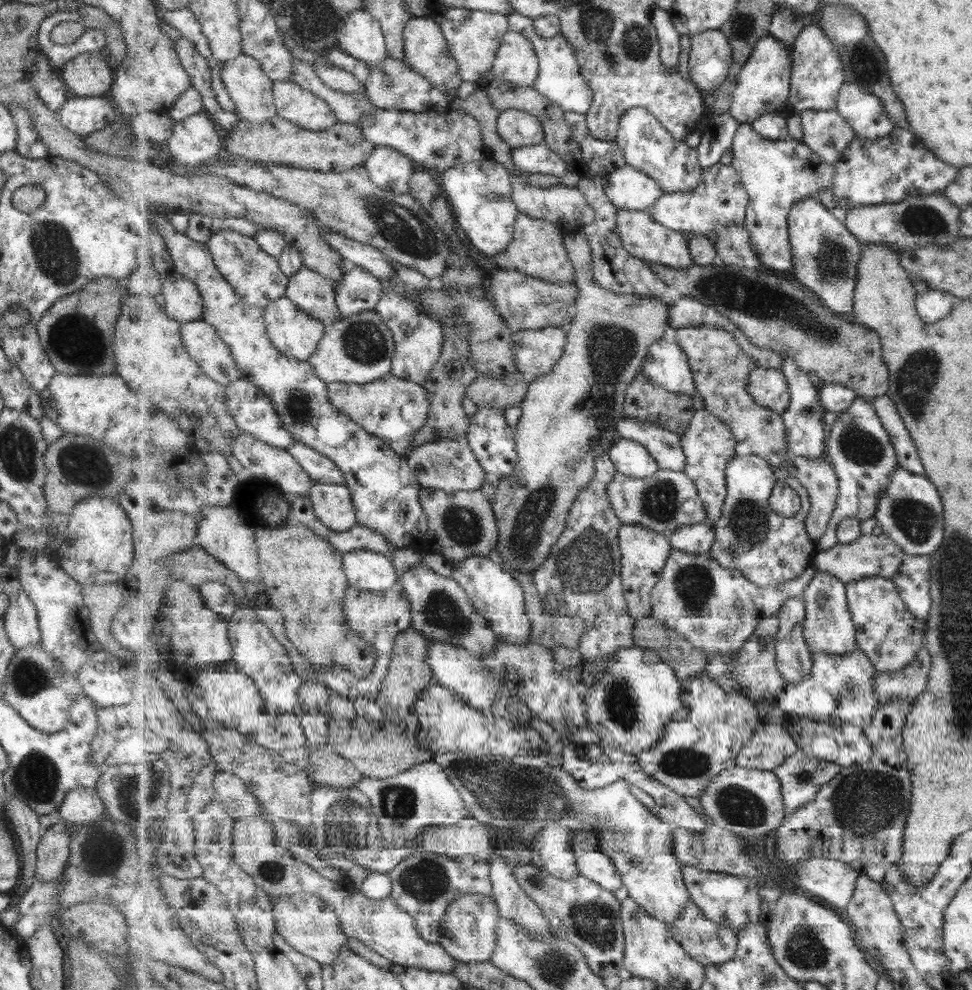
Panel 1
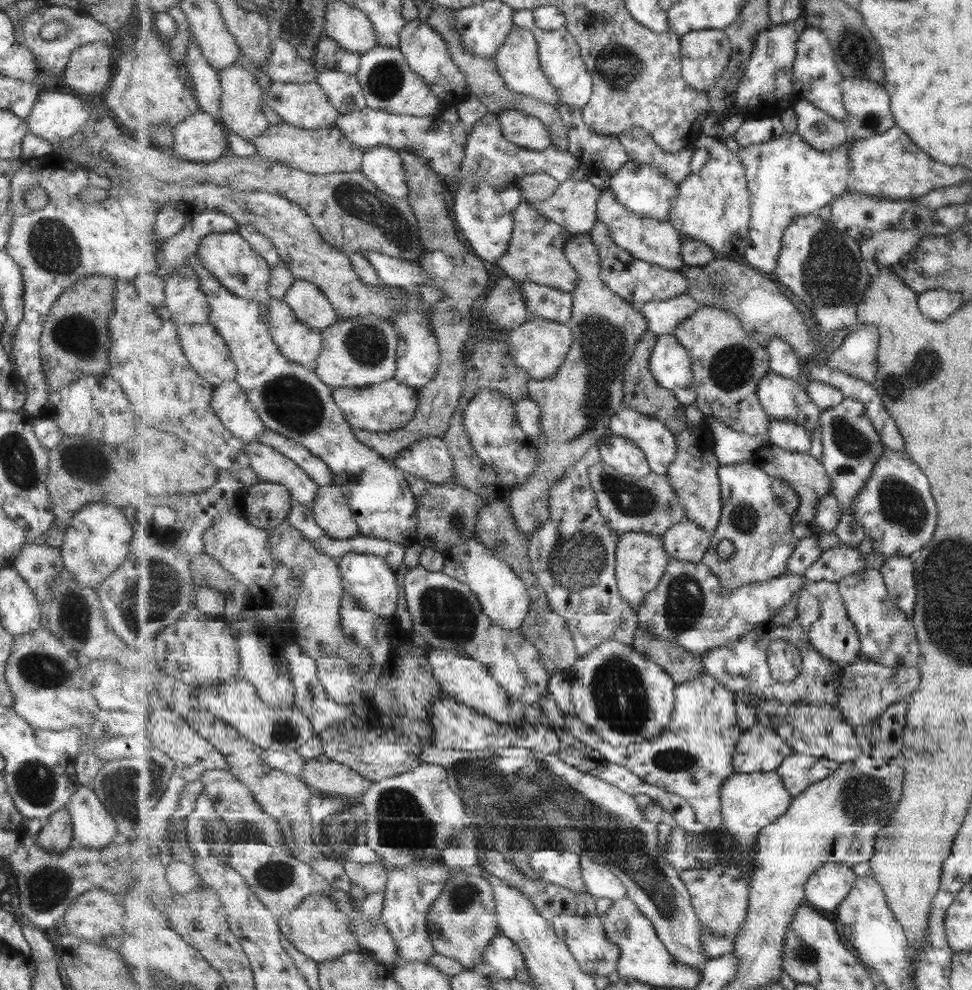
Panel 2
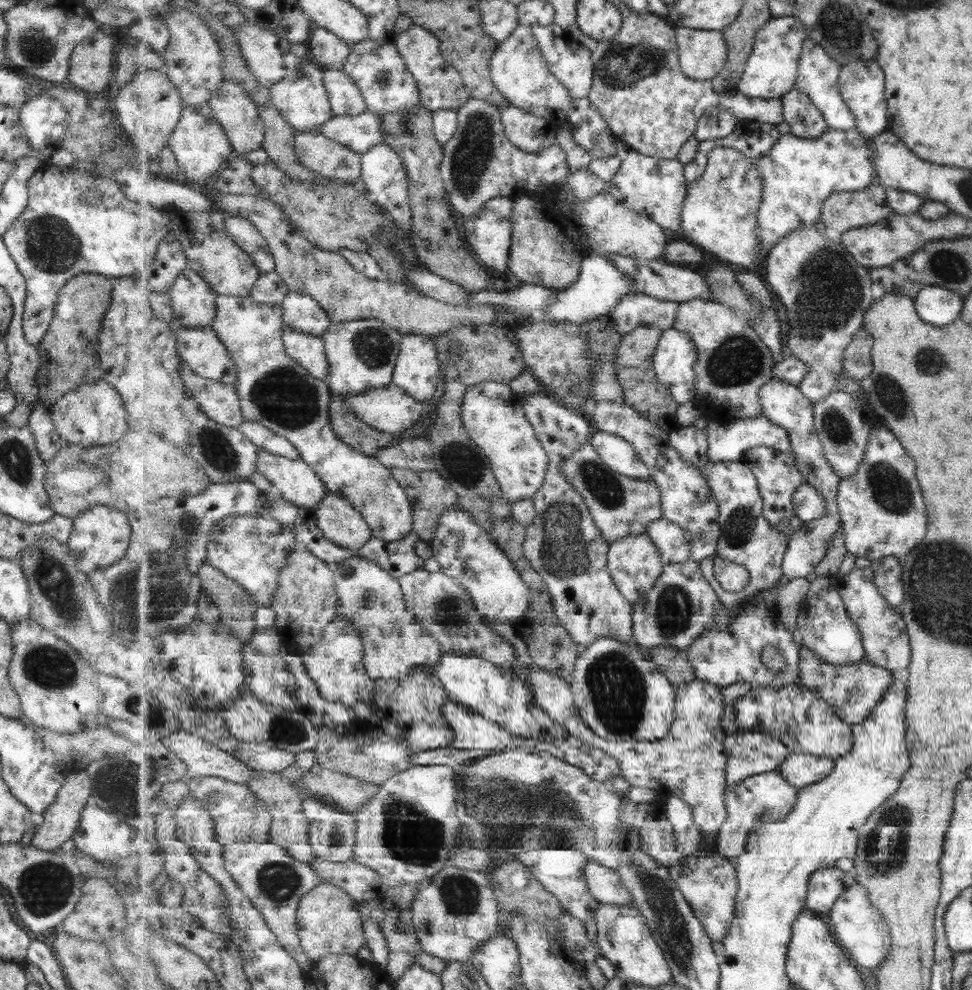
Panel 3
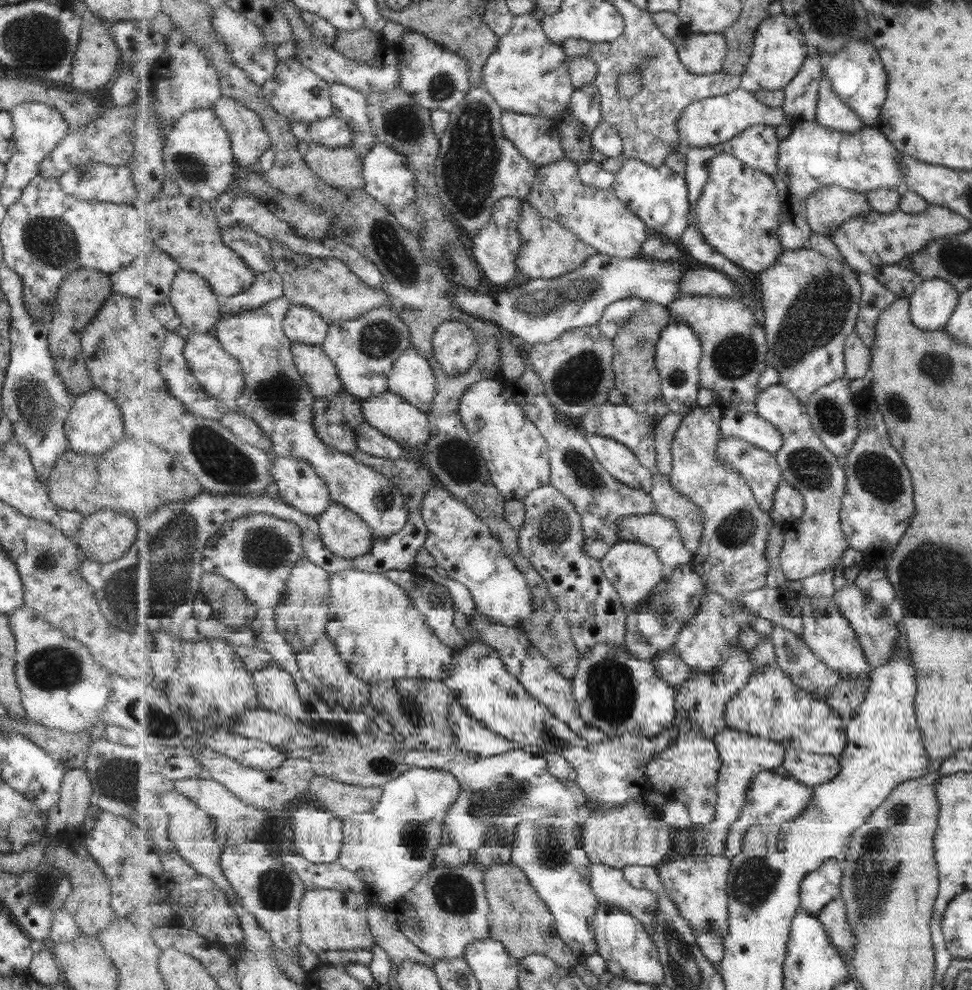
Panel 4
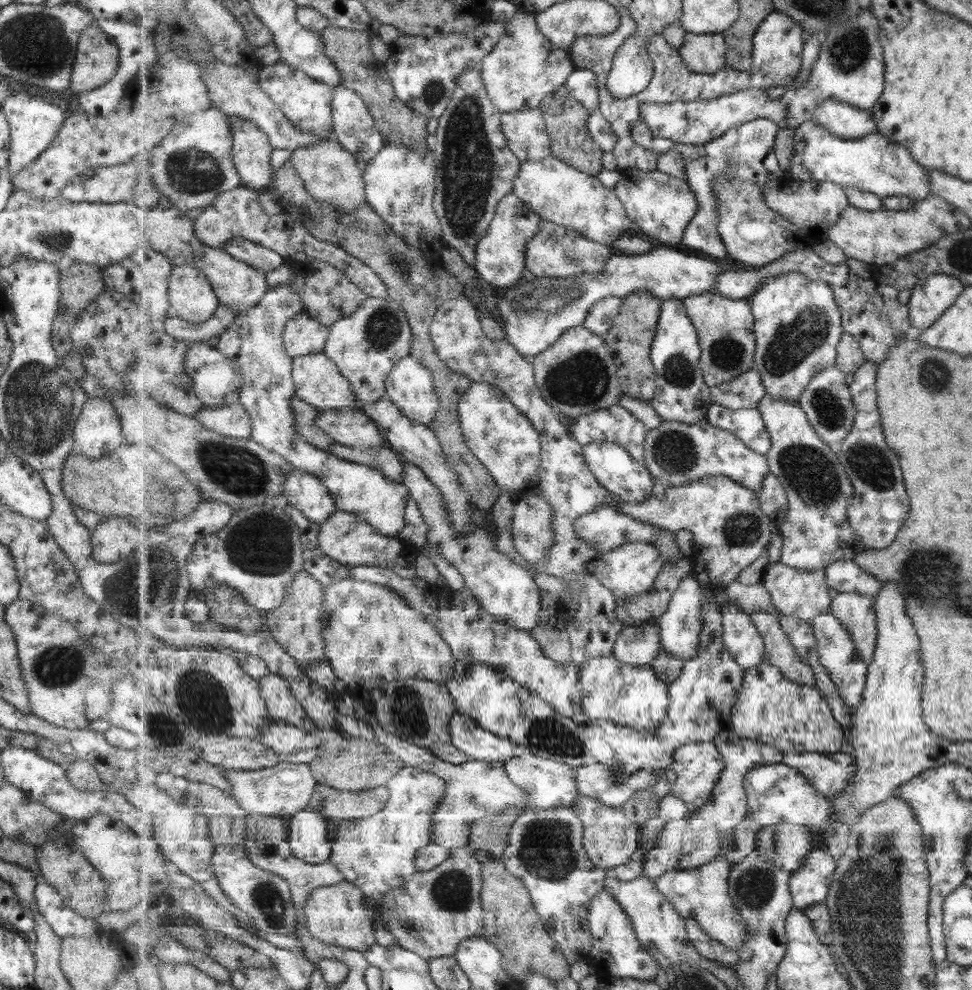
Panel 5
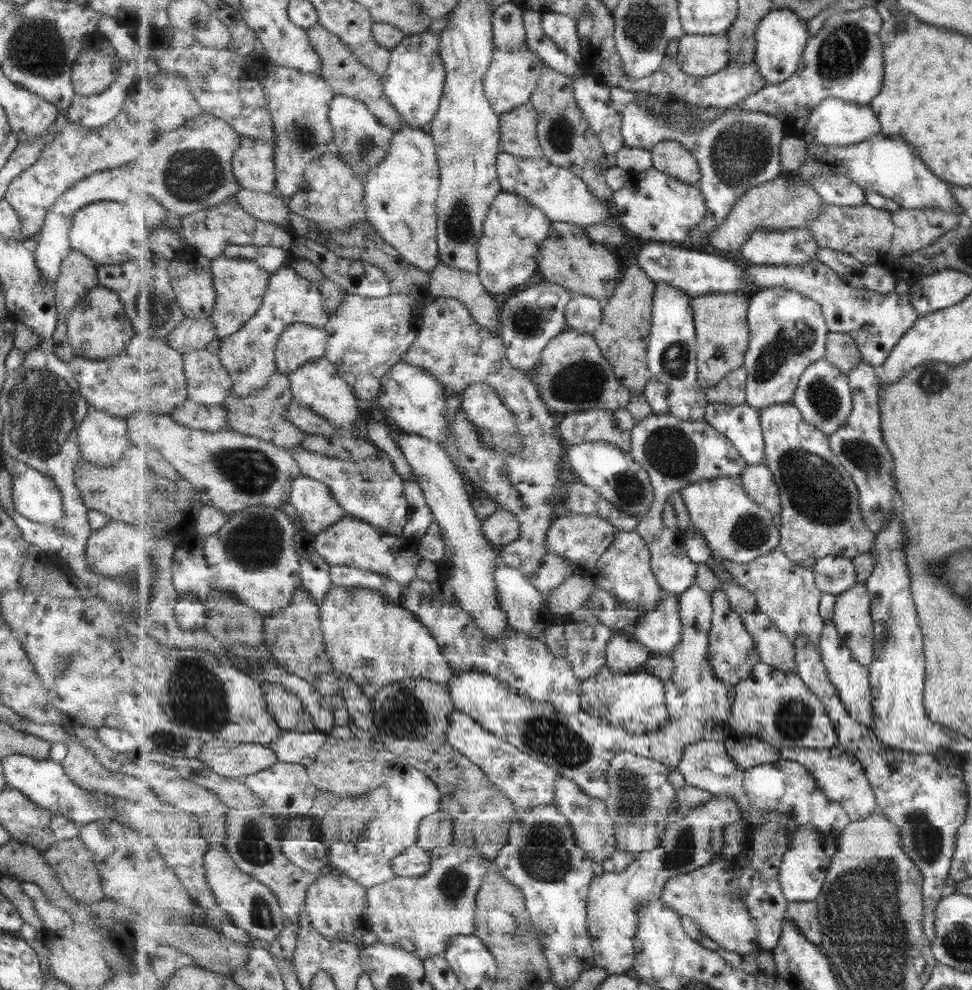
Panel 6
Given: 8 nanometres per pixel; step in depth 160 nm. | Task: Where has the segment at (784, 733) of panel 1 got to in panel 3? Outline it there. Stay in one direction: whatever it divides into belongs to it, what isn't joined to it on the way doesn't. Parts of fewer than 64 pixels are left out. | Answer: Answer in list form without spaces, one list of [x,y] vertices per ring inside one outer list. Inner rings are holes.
[[[749,731],[726,733],[725,740],[723,740],[723,753],[727,756],[727,770],[725,770],[727,788],[731,789],[731,787],[743,783],[743,781],[754,775],[779,771],[791,752],[784,741],[770,734]]]

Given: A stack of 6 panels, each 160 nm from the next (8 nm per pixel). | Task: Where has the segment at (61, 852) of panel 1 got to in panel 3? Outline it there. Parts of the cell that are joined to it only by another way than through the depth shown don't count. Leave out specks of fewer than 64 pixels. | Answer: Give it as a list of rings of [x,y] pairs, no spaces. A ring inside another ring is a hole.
[[[85,771],[73,772],[67,775],[61,788],[57,792],[54,801],[42,813],[43,823],[33,830],[30,845],[45,852],[60,850],[69,845],[69,839],[77,829],[81,811],[86,803],[89,803],[91,791],[91,780]]]

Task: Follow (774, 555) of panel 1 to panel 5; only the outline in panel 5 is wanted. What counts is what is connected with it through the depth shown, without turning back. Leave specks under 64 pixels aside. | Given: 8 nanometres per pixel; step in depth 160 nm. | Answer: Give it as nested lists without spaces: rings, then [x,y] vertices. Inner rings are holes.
[[[723,475],[706,476],[706,478],[693,482],[693,484],[676,486],[675,488],[669,487],[663,501],[653,496],[645,502],[621,503],[616,509],[637,520],[648,522],[663,529],[671,529],[676,532],[681,529],[690,530],[696,539],[695,551],[691,556],[694,565],[690,574],[704,588],[713,590],[727,588],[739,578],[739,574],[747,566],[751,566],[755,560],[759,560],[761,555],[765,554],[765,548],[769,545],[769,538],[774,530],[772,517],[761,508],[758,494],[745,485],[739,484],[730,476]]]

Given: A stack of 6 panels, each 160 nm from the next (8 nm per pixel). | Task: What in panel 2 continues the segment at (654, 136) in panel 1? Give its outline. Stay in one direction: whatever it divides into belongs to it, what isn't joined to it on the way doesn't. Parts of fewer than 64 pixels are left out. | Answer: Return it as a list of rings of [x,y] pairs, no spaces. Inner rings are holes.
[[[634,126],[634,128],[630,128],[618,137],[621,144],[626,148],[630,160],[650,164],[662,175],[673,179],[678,185],[683,183],[692,173],[691,163],[695,146],[685,148],[679,152],[667,152],[640,126]]]

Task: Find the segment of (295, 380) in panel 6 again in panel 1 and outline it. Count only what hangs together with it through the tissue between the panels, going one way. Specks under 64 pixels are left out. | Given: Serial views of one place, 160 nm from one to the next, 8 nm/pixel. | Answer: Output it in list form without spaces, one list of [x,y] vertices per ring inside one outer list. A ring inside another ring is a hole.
[[[288,297],[264,309],[267,332],[272,344],[285,356],[308,361],[316,354],[326,324],[301,310]]]

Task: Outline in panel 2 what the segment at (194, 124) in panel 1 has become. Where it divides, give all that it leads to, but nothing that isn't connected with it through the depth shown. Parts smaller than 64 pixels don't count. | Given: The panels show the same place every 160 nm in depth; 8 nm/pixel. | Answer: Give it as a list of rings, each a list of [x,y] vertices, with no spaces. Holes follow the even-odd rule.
[[[201,108],[174,128],[172,151],[177,152],[179,156],[189,162],[206,163],[208,165],[214,160],[220,159],[223,154],[227,154],[227,148],[230,148],[230,144],[227,142],[225,130],[223,130],[223,122]]]

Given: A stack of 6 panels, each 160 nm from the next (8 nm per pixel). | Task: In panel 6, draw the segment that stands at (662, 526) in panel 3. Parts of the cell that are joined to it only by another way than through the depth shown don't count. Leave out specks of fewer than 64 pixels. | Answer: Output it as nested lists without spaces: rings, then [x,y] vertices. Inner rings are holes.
[[[571,514],[557,517],[547,535],[547,551],[569,558],[576,566],[585,570],[595,568],[597,561],[608,551],[616,539],[618,528],[600,516],[589,514]]]

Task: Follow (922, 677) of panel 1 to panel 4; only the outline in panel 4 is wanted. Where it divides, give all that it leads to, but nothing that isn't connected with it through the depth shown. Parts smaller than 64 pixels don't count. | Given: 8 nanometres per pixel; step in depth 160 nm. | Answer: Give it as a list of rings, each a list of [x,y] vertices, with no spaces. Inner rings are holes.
[[[775,625],[772,632],[772,641],[775,645],[777,664],[799,687],[814,694],[818,699],[827,701],[833,706],[837,716],[846,721],[854,720],[858,713],[858,708],[865,700],[871,679],[870,674],[866,678],[852,678],[843,675],[839,670],[831,668],[825,664],[804,641],[801,635],[781,625]]]

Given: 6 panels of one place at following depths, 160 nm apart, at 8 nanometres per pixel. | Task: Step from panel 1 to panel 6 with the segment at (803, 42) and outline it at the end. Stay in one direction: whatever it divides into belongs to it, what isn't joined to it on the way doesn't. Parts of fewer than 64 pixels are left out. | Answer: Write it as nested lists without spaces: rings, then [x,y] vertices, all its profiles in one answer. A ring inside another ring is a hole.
[[[835,97],[821,101],[802,129],[803,138],[808,143],[818,142],[827,146],[851,146],[864,142],[881,132],[880,120],[871,105],[858,105]]]

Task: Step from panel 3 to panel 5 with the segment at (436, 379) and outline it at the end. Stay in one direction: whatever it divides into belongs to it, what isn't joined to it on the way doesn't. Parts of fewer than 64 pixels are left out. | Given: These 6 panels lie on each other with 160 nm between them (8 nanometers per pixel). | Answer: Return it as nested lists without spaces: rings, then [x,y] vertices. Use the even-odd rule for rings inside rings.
[[[412,355],[401,359],[389,373],[386,395],[401,413],[429,428],[440,411],[432,372]]]

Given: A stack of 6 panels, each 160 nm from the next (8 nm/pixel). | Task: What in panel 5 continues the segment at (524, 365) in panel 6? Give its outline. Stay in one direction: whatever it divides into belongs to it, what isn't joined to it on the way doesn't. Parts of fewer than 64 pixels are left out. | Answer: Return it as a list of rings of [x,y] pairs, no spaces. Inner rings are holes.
[[[660,245],[645,254],[611,255],[601,273],[522,281],[517,286],[511,286],[501,299],[497,299],[497,310],[506,325],[508,342],[523,357],[532,359],[552,348],[569,329],[583,327],[593,306],[605,298],[615,296],[624,299],[645,288],[662,302],[685,300],[713,291],[721,272],[721,266],[711,260],[700,258],[697,254],[685,254],[672,246]]]

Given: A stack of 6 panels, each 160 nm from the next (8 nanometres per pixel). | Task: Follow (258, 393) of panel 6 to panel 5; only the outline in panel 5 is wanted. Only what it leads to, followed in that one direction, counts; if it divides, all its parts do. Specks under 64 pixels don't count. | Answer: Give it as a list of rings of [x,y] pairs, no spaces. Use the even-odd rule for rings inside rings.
[[[297,395],[293,399],[293,411],[295,411],[296,418],[296,430],[305,440],[309,441],[309,444],[316,446],[326,451],[330,447],[330,444],[336,442],[336,440],[322,432],[322,430],[316,425],[316,420],[321,418],[321,411],[313,405],[299,398]]]

